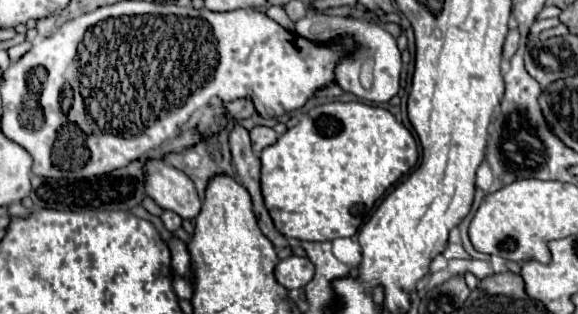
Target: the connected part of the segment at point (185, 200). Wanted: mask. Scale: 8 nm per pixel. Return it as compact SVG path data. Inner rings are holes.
M164 161L146 163L146 191L162 209L174 211L182 219L196 219L202 209L194 183Z

